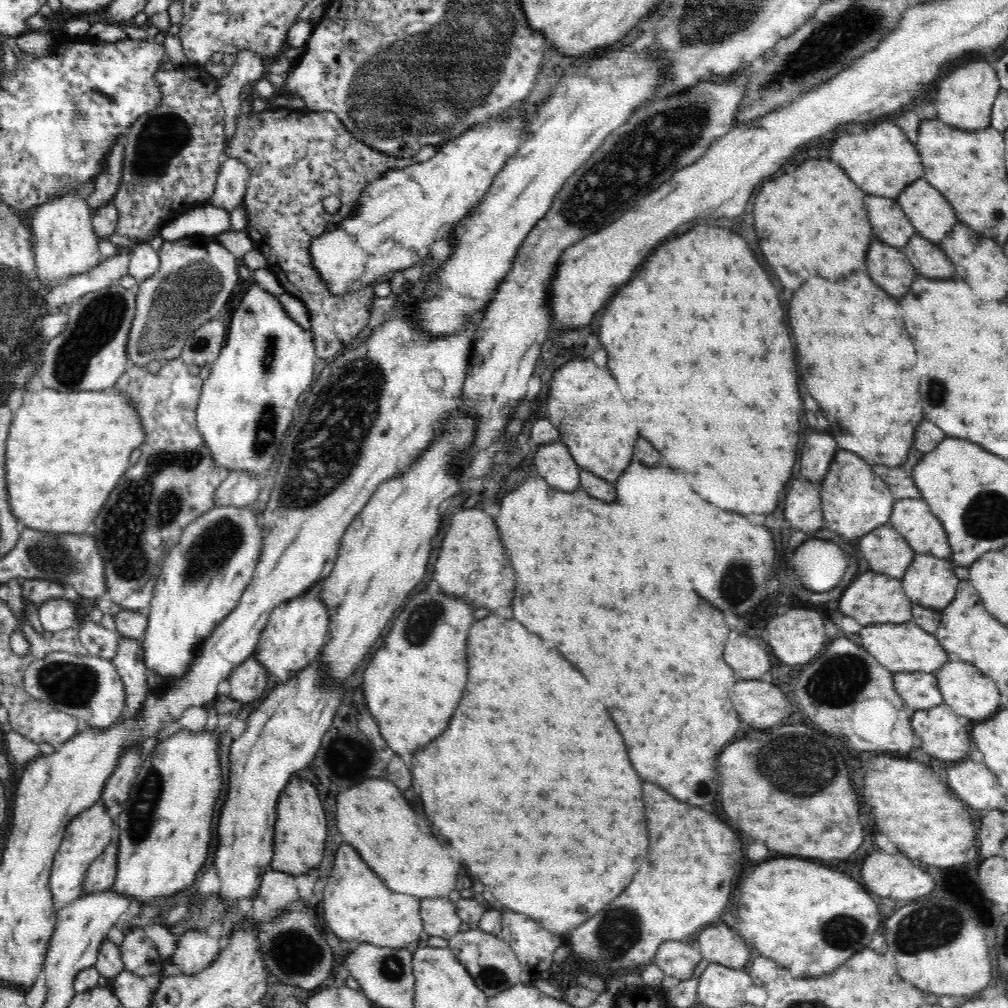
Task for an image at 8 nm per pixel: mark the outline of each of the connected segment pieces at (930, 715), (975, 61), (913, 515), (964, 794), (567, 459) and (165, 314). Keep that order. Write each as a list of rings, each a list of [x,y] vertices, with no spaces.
[[[947,704],[915,710],[910,726],[922,741],[920,750],[940,760],[962,760],[970,748],[970,726],[973,722],[957,715]]]
[[[969,58],[966,62],[948,65],[943,75],[937,80],[935,86],[935,99],[937,117],[944,123],[969,131],[986,129],[991,126],[991,111],[995,98],[1001,90],[997,72],[990,63],[982,58]]]
[[[922,498],[893,502],[891,513],[889,524],[906,539],[915,553],[951,562],[950,545],[944,527]]]
[[[978,757],[954,764],[944,780],[968,808],[981,810],[983,813],[1004,808],[1003,786]]]
[[[554,441],[537,446],[534,468],[549,486],[558,490],[576,490],[580,486],[580,468],[563,441]]]
[[[192,235],[164,241],[157,252],[160,259],[159,269],[146,280],[138,282],[134,288],[136,314],[125,344],[129,366],[145,366],[151,360],[159,361],[161,358],[168,361],[178,359],[184,341],[190,340],[189,336],[194,335],[198,327],[214,320],[214,316],[226,306],[230,294],[238,284],[238,259],[213,236]]]

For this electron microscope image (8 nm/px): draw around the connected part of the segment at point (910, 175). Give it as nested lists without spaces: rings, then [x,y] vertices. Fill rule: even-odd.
[[[888,119],[874,121],[860,134],[846,133],[834,140],[830,156],[866,195],[896,199],[911,182],[924,178],[924,169],[914,143],[896,122]]]

